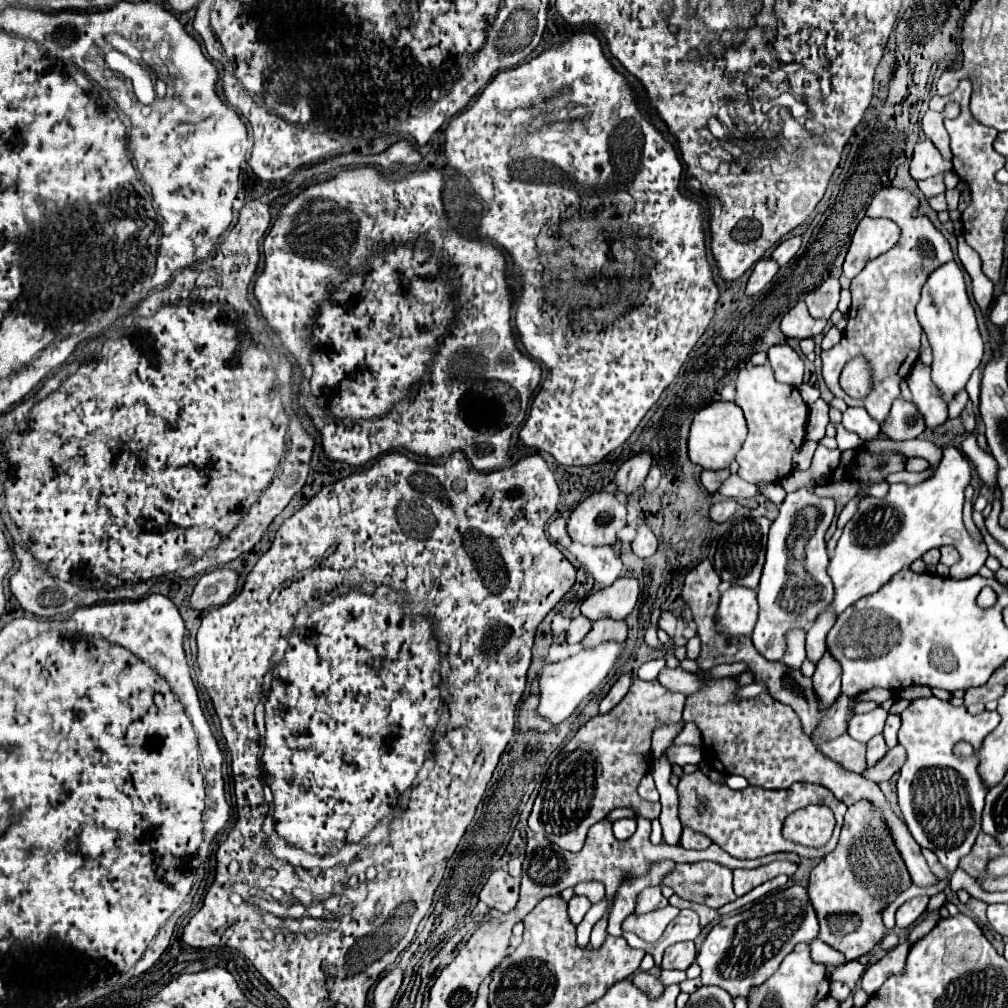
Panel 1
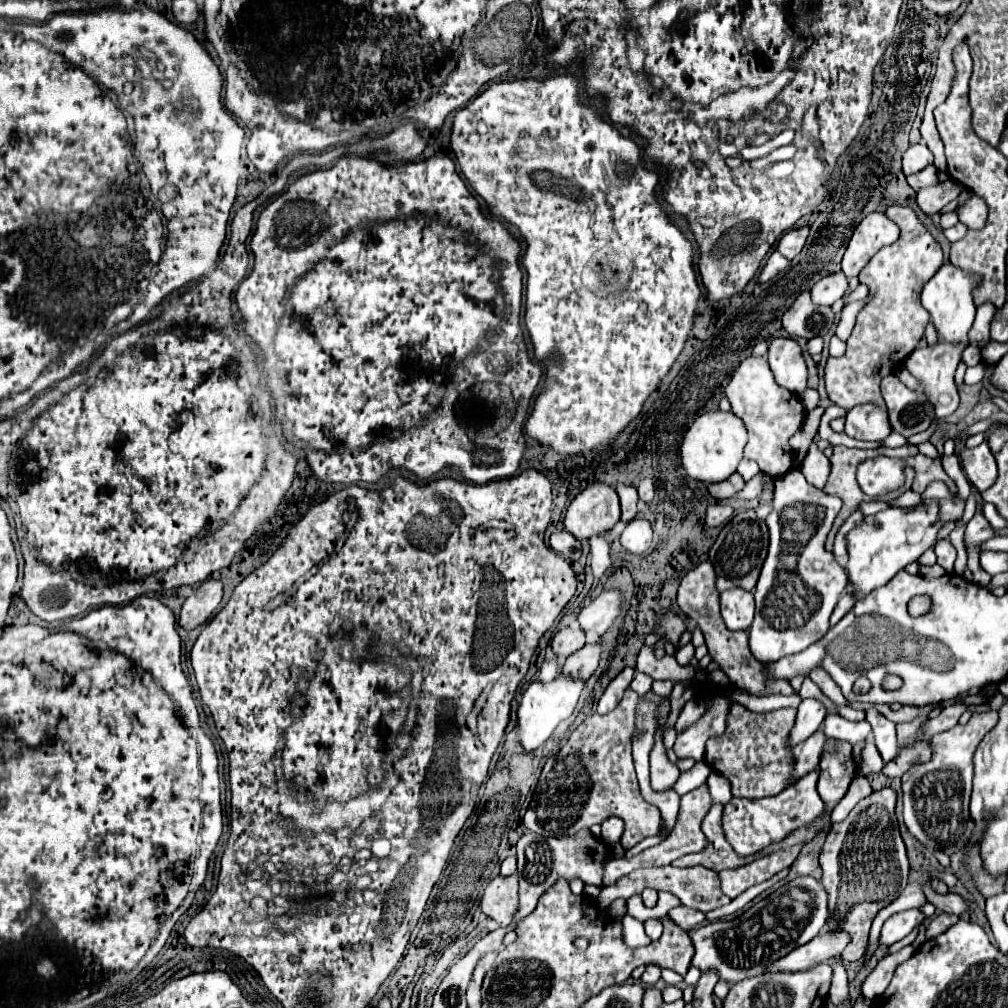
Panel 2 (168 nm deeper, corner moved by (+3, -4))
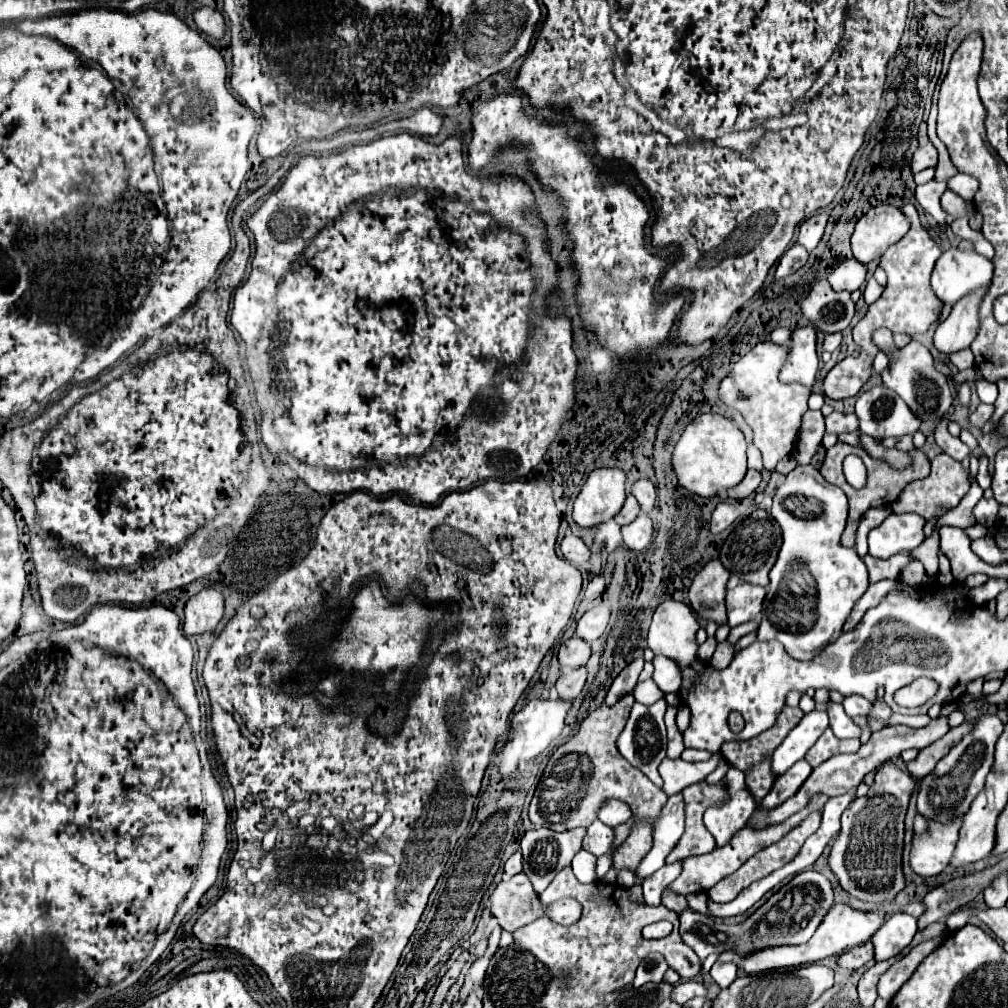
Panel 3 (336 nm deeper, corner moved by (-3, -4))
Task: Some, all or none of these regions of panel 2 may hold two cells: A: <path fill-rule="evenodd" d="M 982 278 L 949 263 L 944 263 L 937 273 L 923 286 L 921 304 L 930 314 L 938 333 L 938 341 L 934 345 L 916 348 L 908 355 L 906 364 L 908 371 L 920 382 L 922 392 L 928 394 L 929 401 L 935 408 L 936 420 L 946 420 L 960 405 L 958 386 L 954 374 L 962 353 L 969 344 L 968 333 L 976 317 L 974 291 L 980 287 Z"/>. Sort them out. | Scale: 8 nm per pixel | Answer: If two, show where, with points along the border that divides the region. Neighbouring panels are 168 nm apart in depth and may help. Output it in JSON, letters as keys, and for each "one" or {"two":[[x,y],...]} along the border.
{"A":{"two":[[939,338],[949,342],[961,343],[965,346]]}}

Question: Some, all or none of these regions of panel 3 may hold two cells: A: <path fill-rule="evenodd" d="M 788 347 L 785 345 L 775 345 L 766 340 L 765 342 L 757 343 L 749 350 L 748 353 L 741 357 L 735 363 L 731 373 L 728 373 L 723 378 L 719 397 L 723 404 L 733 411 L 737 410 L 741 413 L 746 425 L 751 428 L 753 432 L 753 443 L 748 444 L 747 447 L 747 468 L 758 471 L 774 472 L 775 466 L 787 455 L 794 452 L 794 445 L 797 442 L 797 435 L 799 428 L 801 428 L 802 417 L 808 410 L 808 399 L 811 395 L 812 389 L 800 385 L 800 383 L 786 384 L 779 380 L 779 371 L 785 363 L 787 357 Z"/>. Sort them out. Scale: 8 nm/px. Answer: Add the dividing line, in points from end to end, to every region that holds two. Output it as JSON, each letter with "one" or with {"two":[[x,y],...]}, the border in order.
{"A":{"two":[[753,443],[762,456],[761,462],[764,469]]}}

